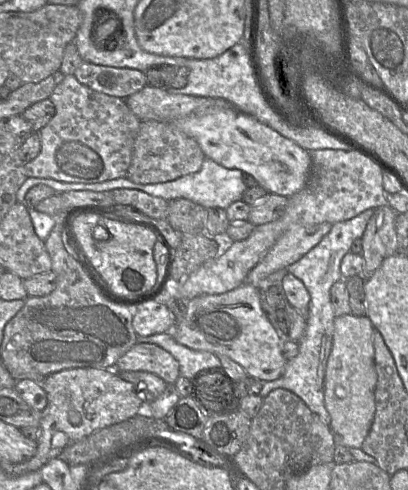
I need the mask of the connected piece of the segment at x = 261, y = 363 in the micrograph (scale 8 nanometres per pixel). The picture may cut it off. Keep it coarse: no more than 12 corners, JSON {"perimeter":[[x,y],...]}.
{"perimeter":[[247,282],[201,295],[171,334],[257,380],[283,374],[284,340]]}

